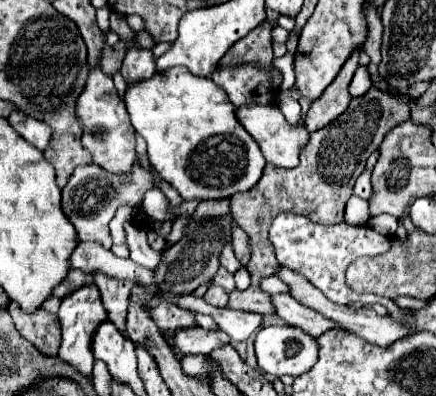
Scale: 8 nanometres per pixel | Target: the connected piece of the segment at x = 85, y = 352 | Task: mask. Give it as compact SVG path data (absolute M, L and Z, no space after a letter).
M85 285L85 287L77 289L75 293L67 295L59 309L59 321L61 321L61 329L63 329L63 343L59 349L59 357L65 363L73 365L81 375L93 379L91 371L93 371L95 357L91 351L91 343L93 343L93 335L95 335L97 327L107 321L107 311L103 309L101 299L99 299L99 289L95 285Z

